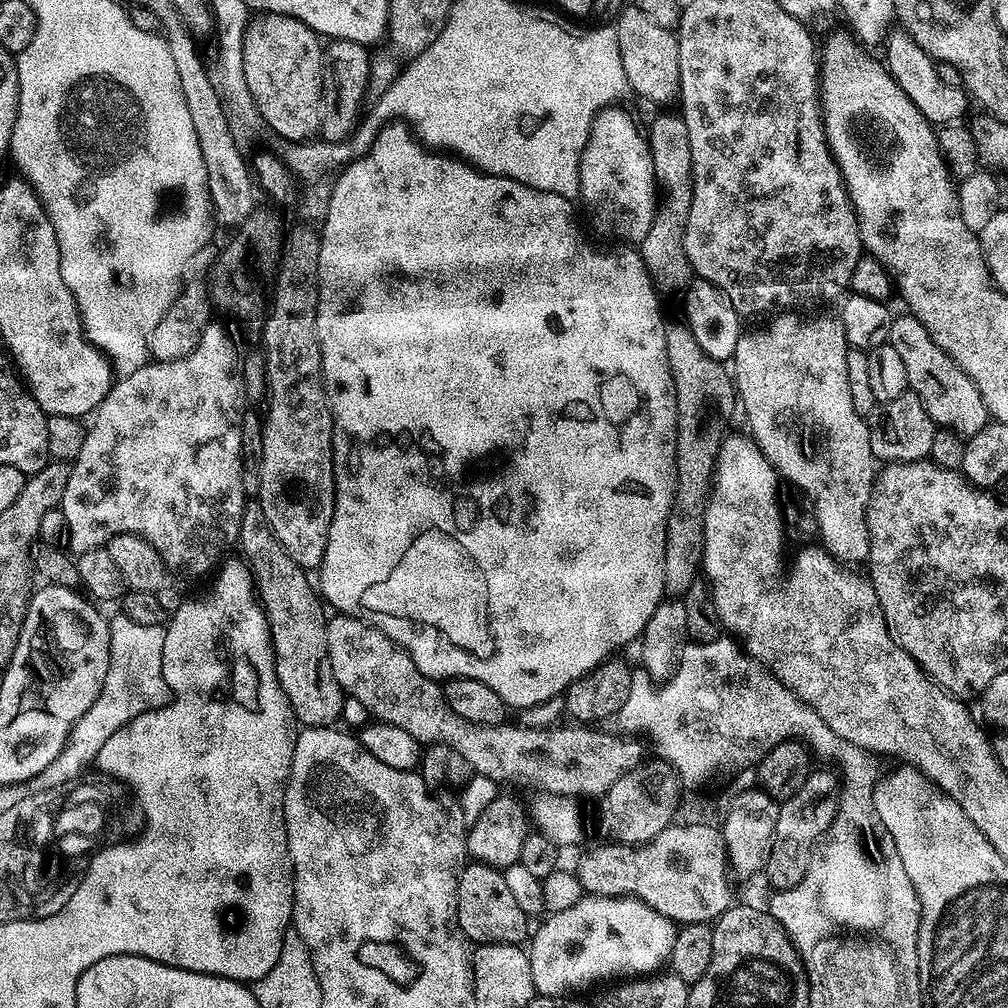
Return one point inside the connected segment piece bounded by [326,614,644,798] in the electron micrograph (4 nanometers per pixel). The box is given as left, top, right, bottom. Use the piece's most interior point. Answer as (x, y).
(368, 665)

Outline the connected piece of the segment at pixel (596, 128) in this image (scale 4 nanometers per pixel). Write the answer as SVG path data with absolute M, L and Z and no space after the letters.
M618 109L597 113L592 124L592 132L580 159L579 199L584 200L589 214L606 235L636 246L646 238L646 234L650 234L658 184L654 179L652 155L645 133L641 129L639 132L635 122Z

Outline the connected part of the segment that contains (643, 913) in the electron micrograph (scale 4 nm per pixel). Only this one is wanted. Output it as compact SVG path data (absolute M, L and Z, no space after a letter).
M585 895L578 906L551 913L541 923L538 934L531 937L532 948L529 947L527 953L536 991L541 996L568 996L579 993L576 992L579 988L588 988L603 980L620 982L625 978L643 978L655 973L659 969L656 967L667 961L677 931L677 925L640 901L615 896Z

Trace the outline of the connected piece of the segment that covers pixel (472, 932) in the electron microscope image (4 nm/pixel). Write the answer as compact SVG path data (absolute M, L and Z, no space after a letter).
M468 862L461 867L456 878L456 925L465 941L476 946L523 945L529 939L526 934L528 920L529 916L518 907L514 894L506 887L506 878L501 869L479 862Z

